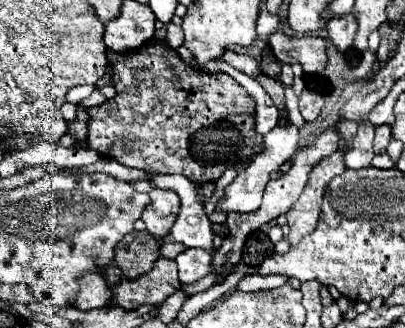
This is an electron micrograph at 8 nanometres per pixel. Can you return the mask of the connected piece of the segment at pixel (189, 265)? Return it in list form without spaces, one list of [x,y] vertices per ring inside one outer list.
[[[187,249],[177,255],[179,265],[179,281],[181,283],[195,283],[211,273],[211,253],[205,249]]]

